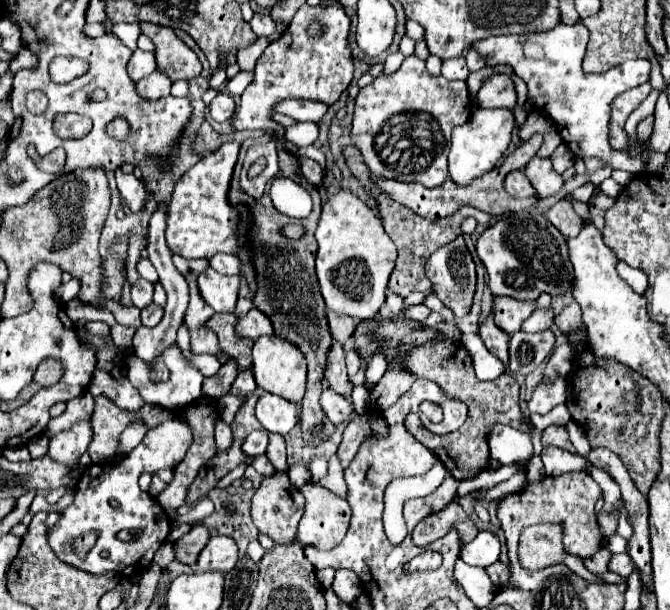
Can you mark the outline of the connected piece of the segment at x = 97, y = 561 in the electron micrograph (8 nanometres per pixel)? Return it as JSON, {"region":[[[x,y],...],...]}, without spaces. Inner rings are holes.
{"region":[[[168,419],[160,423],[158,427],[150,429],[140,441],[140,445],[134,451],[130,451],[130,455],[124,457],[120,463],[90,465],[82,473],[76,485],[74,503],[62,511],[60,523],[48,529],[48,541],[50,541],[50,547],[56,551],[56,555],[64,563],[70,563],[78,569],[82,567],[84,571],[96,573],[96,575],[104,571],[114,571],[122,577],[144,573],[150,567],[158,547],[170,535],[170,521],[168,521],[168,513],[160,507],[160,503],[138,487],[138,477],[144,471],[154,473],[156,469],[176,467],[186,455],[186,449],[190,447],[190,443],[192,443],[192,433],[188,425],[180,419]],[[110,499],[116,499],[120,507],[118,509],[112,507]],[[122,529],[140,531],[140,535],[130,541],[120,541],[116,535]],[[90,531],[96,531],[98,539],[86,557],[78,557],[72,551],[72,541]]]}

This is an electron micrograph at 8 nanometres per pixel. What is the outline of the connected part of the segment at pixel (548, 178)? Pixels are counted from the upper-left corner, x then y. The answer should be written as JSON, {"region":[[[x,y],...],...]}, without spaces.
{"region":[[[534,157],[530,159],[530,163],[524,169],[528,181],[532,183],[532,187],[536,189],[536,193],[540,195],[540,199],[552,197],[562,189],[562,177],[552,169],[550,159],[540,159]]]}

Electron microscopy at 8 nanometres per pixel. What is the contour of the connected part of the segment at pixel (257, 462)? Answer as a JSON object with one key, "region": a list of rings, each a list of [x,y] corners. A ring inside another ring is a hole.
{"region":[[[256,455],[254,459],[252,459],[252,467],[260,473],[260,475],[272,475],[272,471],[274,471],[274,467],[272,467],[272,463],[268,461],[268,457],[266,455]]]}

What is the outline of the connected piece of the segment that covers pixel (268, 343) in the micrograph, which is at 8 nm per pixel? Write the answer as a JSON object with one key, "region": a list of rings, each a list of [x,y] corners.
{"region":[[[264,335],[254,343],[252,357],[254,357],[252,371],[254,371],[254,379],[260,389],[280,395],[294,403],[302,401],[304,391],[306,391],[306,381],[308,381],[306,379],[306,363],[304,363],[302,351],[294,343],[288,343],[286,339],[280,339],[276,335],[270,335],[270,337]]]}

